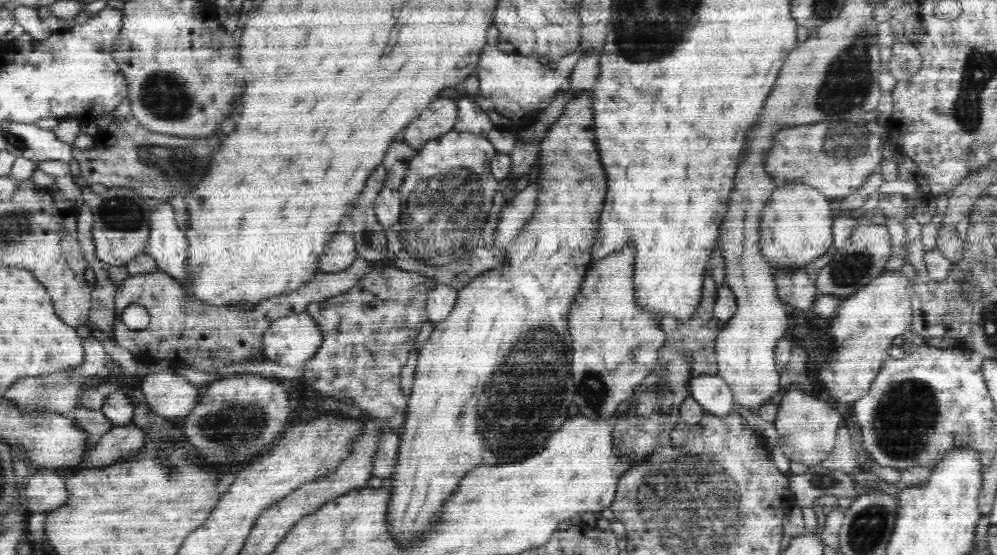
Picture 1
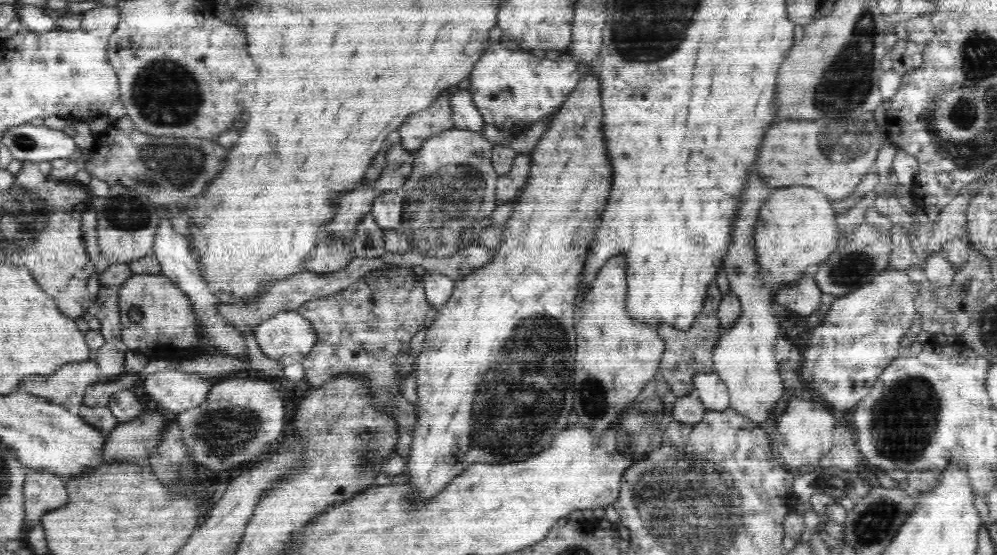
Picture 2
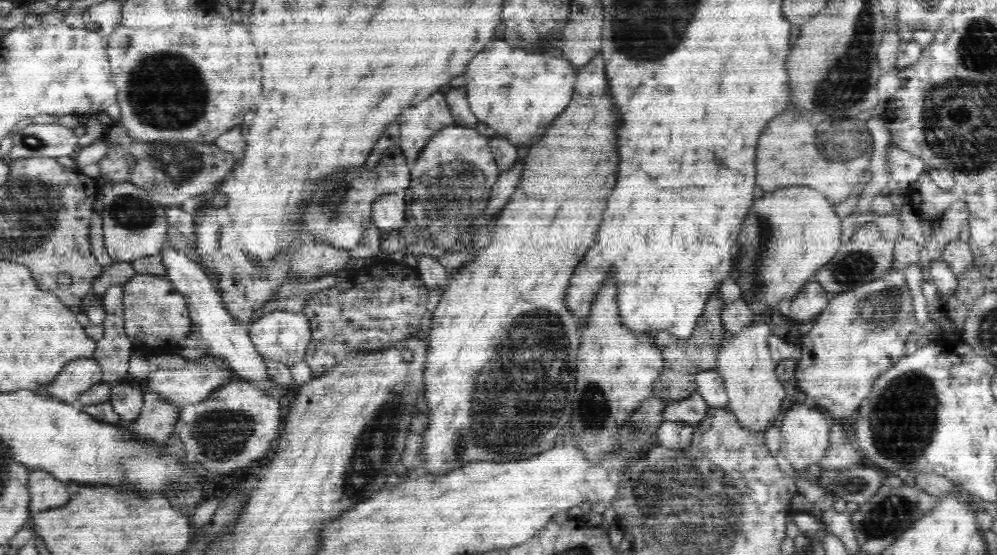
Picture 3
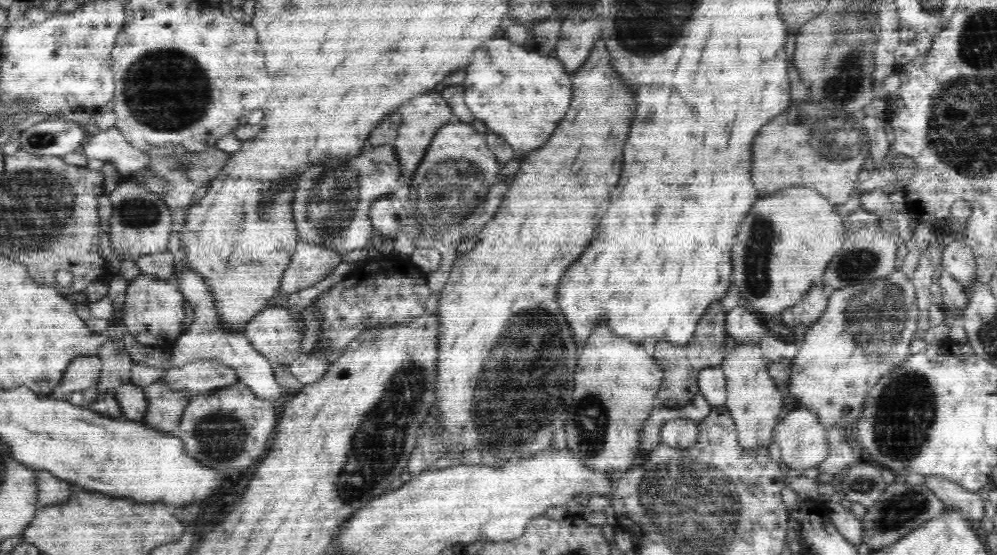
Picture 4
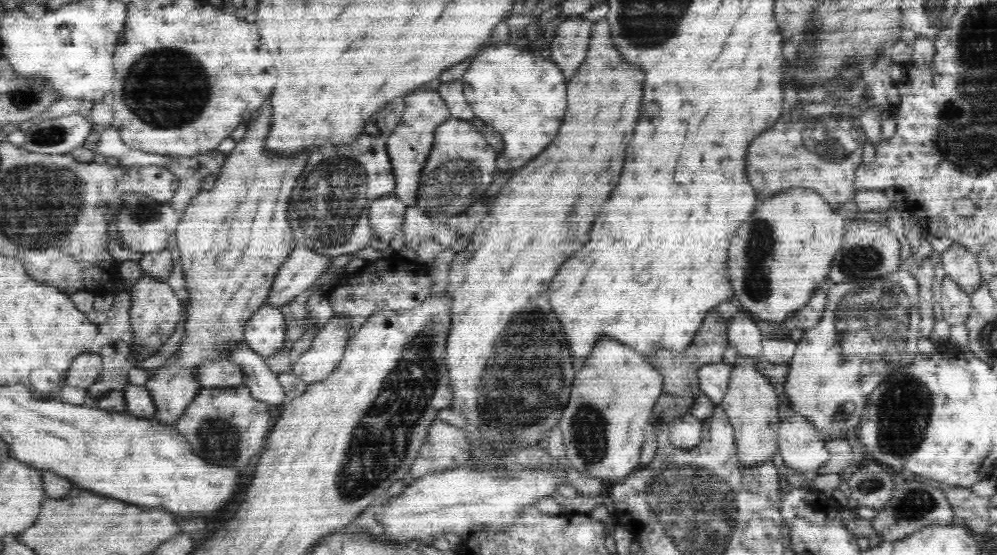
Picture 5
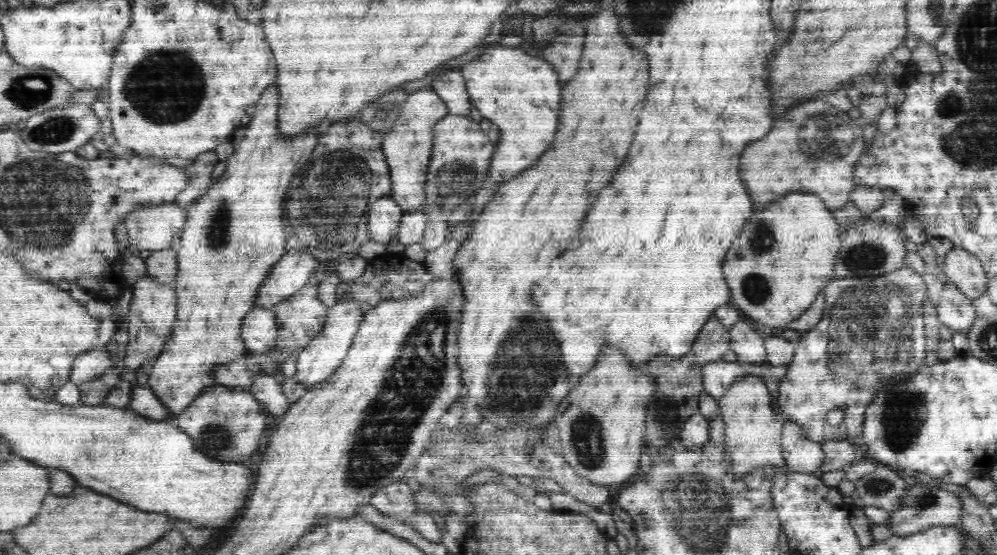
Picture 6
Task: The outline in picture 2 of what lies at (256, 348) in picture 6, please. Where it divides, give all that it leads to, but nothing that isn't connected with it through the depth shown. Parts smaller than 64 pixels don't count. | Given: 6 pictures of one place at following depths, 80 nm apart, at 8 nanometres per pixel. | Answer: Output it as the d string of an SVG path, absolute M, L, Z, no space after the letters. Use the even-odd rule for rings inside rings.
M279 311L255 328L262 352L287 367L302 363L315 344L315 329L298 311Z

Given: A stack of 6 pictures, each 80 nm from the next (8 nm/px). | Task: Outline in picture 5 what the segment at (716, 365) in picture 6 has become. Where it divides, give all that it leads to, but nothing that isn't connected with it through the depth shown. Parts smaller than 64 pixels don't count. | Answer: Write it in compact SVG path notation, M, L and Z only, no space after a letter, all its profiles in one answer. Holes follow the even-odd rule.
M720 362L701 366L697 372L701 392L716 405L720 405L726 394L730 371L730 364Z

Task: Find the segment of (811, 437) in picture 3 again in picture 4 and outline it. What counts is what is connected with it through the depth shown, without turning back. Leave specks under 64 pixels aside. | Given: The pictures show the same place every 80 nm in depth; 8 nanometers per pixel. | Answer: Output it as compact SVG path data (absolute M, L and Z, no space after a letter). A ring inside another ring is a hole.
M799 406L785 411L782 422L775 430L775 439L781 450L781 460L788 466L788 472L813 473L815 468L829 455L829 444L826 440L826 428L819 424L814 413Z

